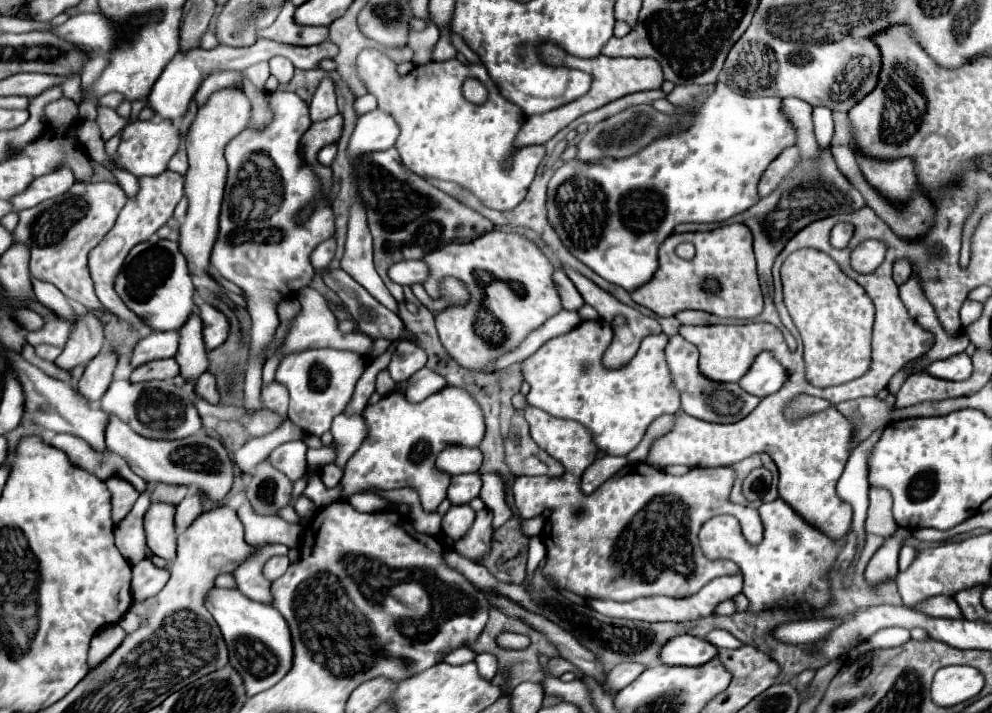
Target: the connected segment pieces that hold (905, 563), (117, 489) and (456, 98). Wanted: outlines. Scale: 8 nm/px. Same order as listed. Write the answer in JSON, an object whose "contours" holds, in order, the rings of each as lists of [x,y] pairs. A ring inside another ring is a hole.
{"contours":[[[[902,546],[902,550],[900,550],[900,570],[906,570],[912,564],[912,560],[916,558],[916,554],[918,554],[916,548]]],[[[110,476],[106,480],[106,486],[112,492],[112,506],[114,506],[112,508],[112,520],[118,524],[132,510],[140,492],[130,482],[126,482],[124,478],[118,478],[118,476]]],[[[366,48],[358,56],[358,74],[378,98],[378,108],[398,122],[400,136],[396,148],[408,170],[422,178],[456,182],[488,208],[512,210],[522,202],[546,150],[544,146],[514,146],[526,116],[516,104],[504,100],[482,64],[462,64],[458,60],[430,62],[400,78],[396,64],[388,56]],[[468,76],[478,78],[486,86],[486,104],[476,106],[462,96],[462,82]],[[508,160],[512,160],[512,170],[504,170]]]]}

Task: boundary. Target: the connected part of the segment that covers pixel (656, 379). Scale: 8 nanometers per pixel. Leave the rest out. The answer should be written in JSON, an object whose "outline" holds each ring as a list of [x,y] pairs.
{"outline":[[[602,318],[594,322],[582,322],[580,326],[570,330],[570,334],[562,334],[548,340],[536,354],[526,358],[522,362],[522,376],[530,384],[530,394],[526,396],[530,406],[536,406],[548,412],[550,416],[560,416],[584,424],[594,434],[594,442],[600,450],[604,450],[610,456],[626,456],[640,444],[646,428],[654,418],[680,410],[680,394],[674,388],[670,368],[664,358],[664,348],[668,344],[666,334],[652,334],[642,338],[636,356],[616,370],[602,366],[602,354],[606,352],[610,342],[612,328],[608,322],[604,322]]]}

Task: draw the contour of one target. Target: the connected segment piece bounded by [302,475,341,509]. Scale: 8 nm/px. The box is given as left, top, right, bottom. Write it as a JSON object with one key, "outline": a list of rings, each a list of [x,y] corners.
{"outline":[[[313,475],[309,478],[302,495],[308,497],[318,509],[321,509],[337,501],[340,498],[340,490],[340,483],[334,488],[329,489],[322,483],[319,475]]]}

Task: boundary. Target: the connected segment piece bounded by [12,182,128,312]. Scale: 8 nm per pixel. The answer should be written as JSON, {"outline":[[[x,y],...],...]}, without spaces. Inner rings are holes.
{"outline":[[[76,182],[66,194],[40,202],[30,210],[18,212],[18,224],[12,232],[14,242],[22,242],[30,248],[30,274],[36,280],[54,284],[68,300],[78,302],[92,312],[104,310],[98,302],[88,272],[88,252],[114,226],[118,212],[126,204],[126,194],[120,186],[110,182]]]}

